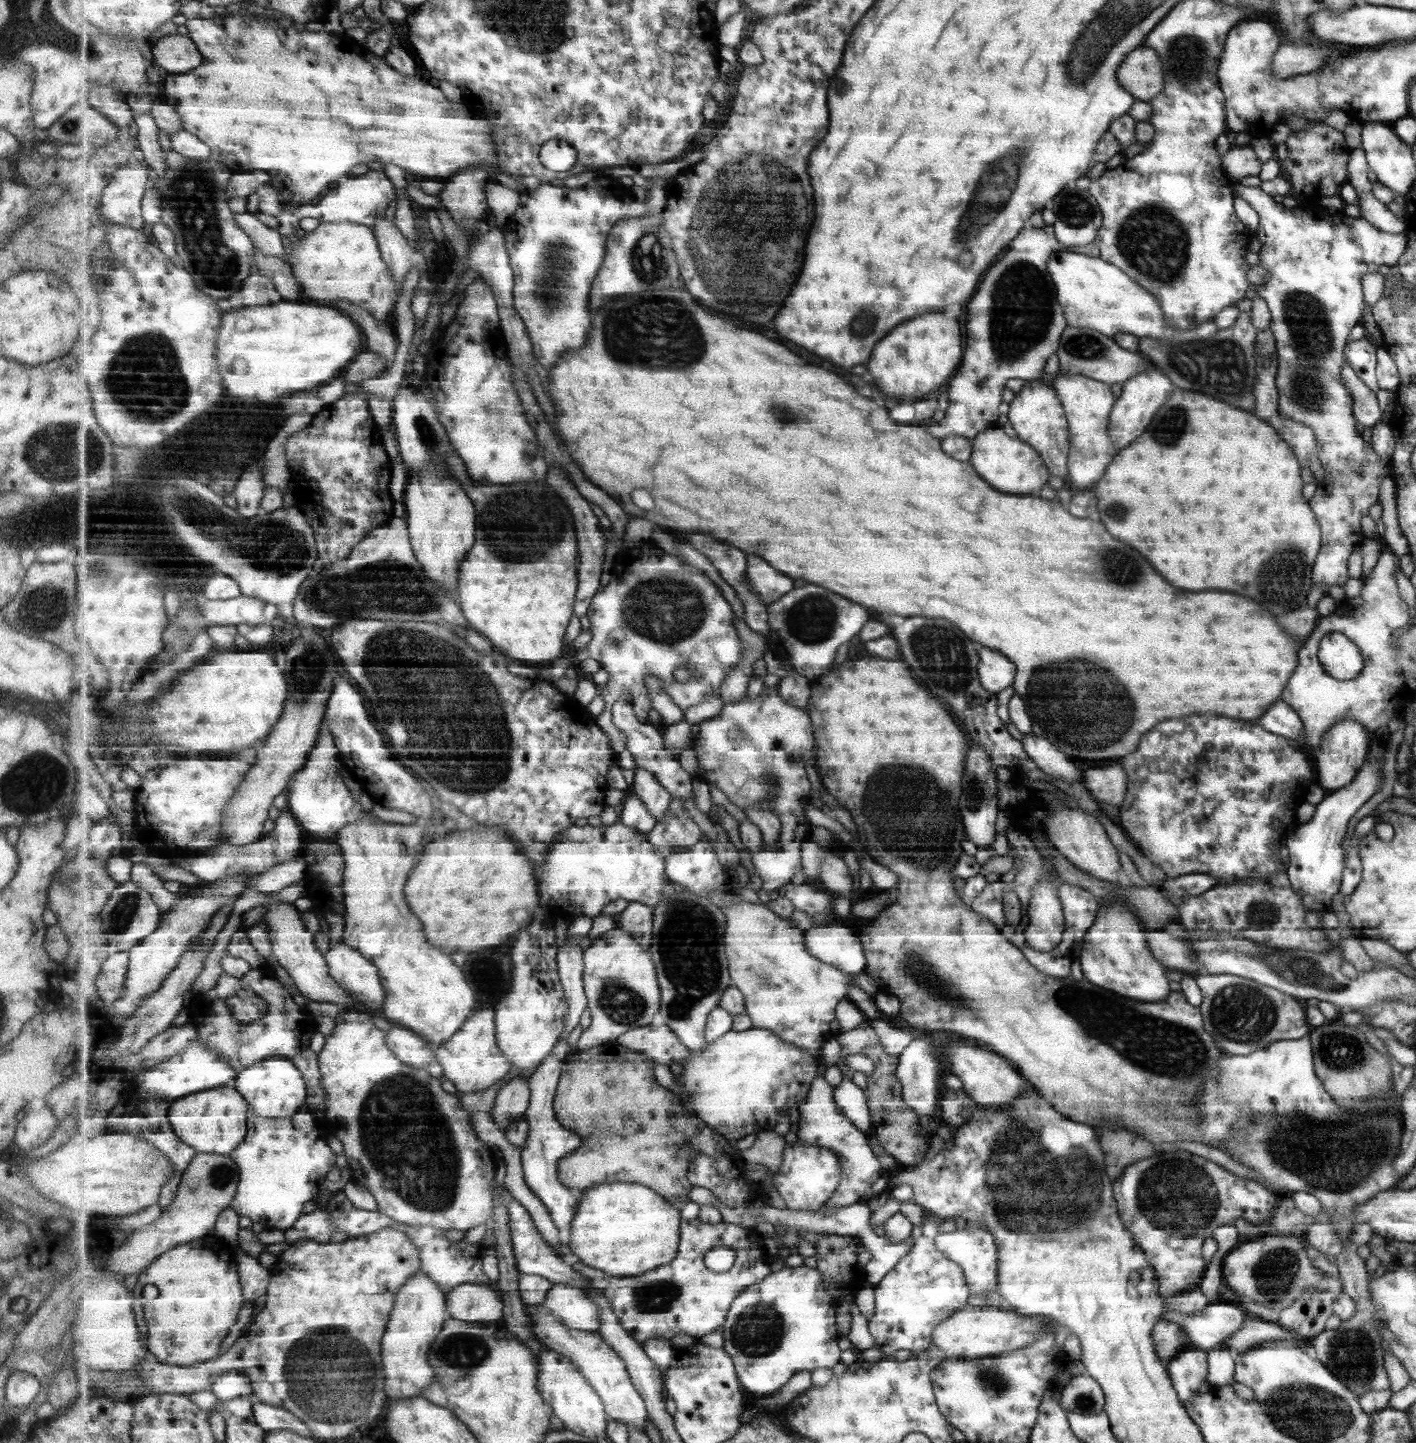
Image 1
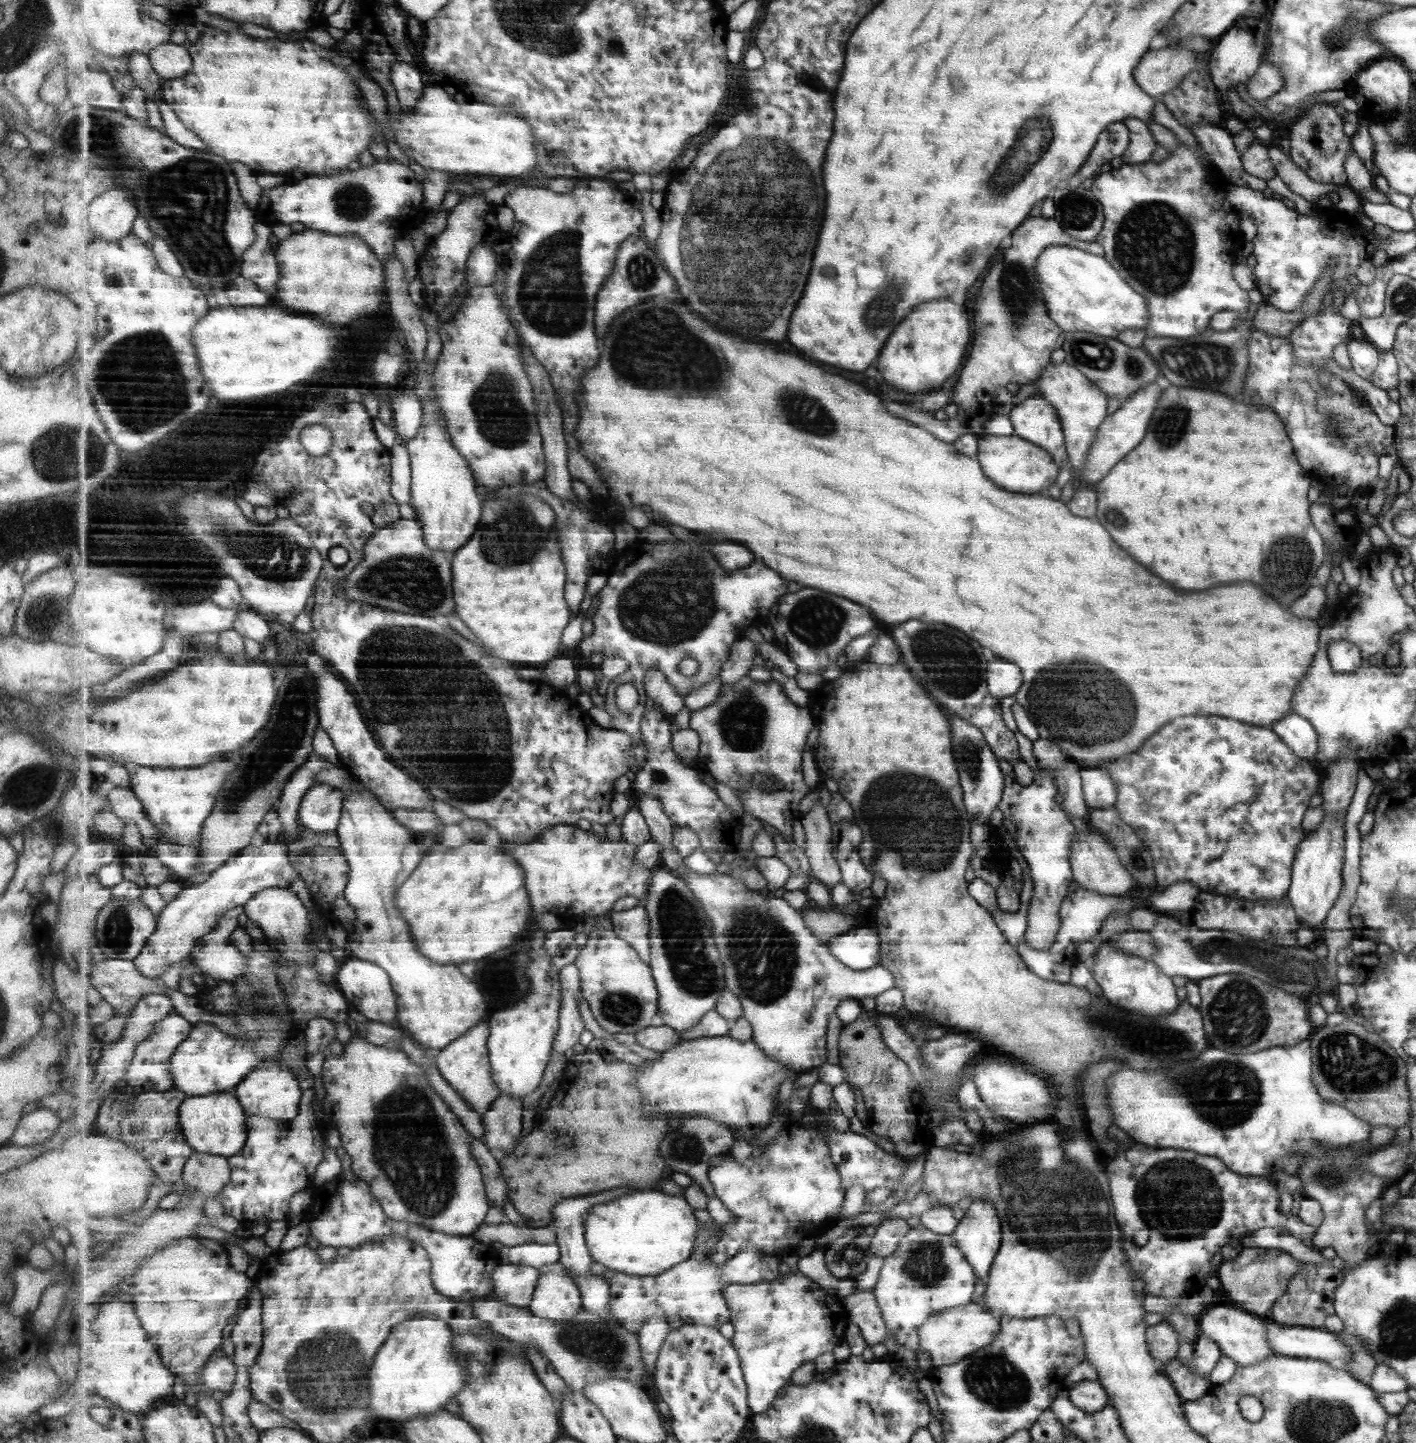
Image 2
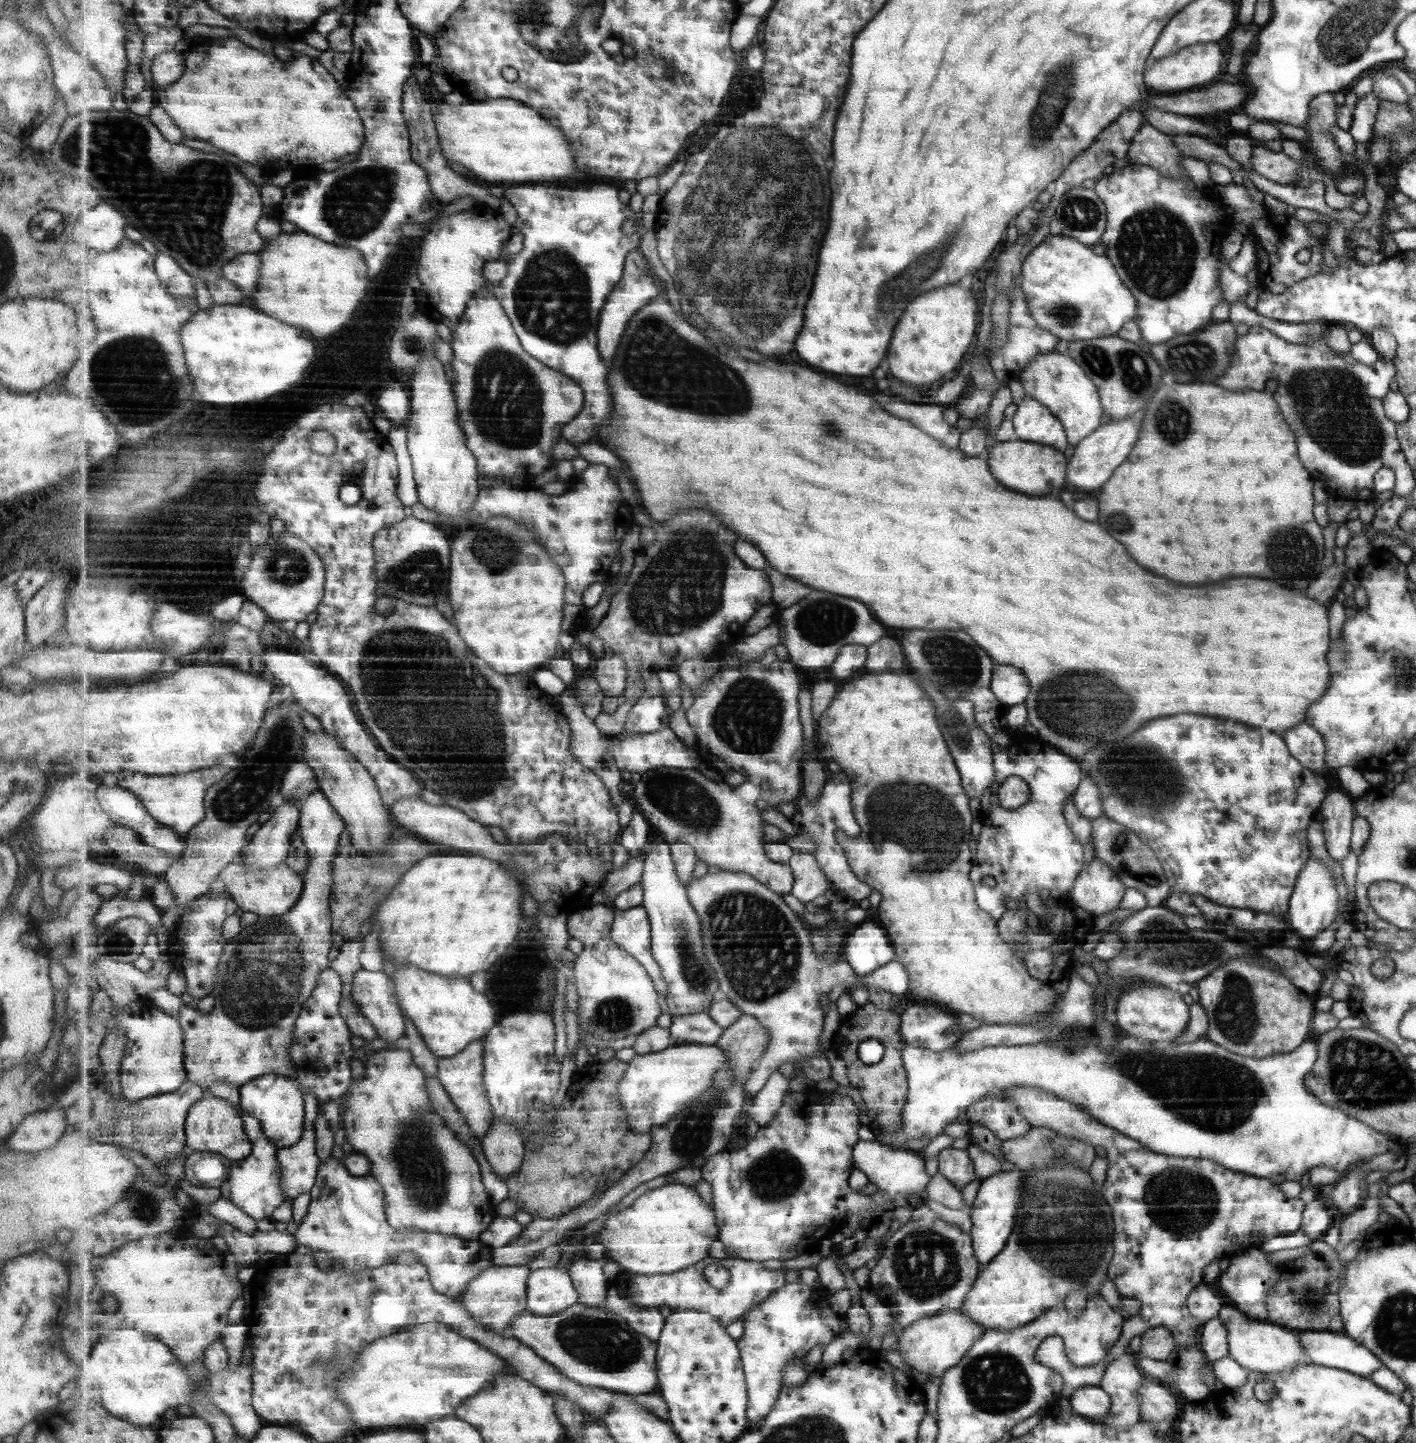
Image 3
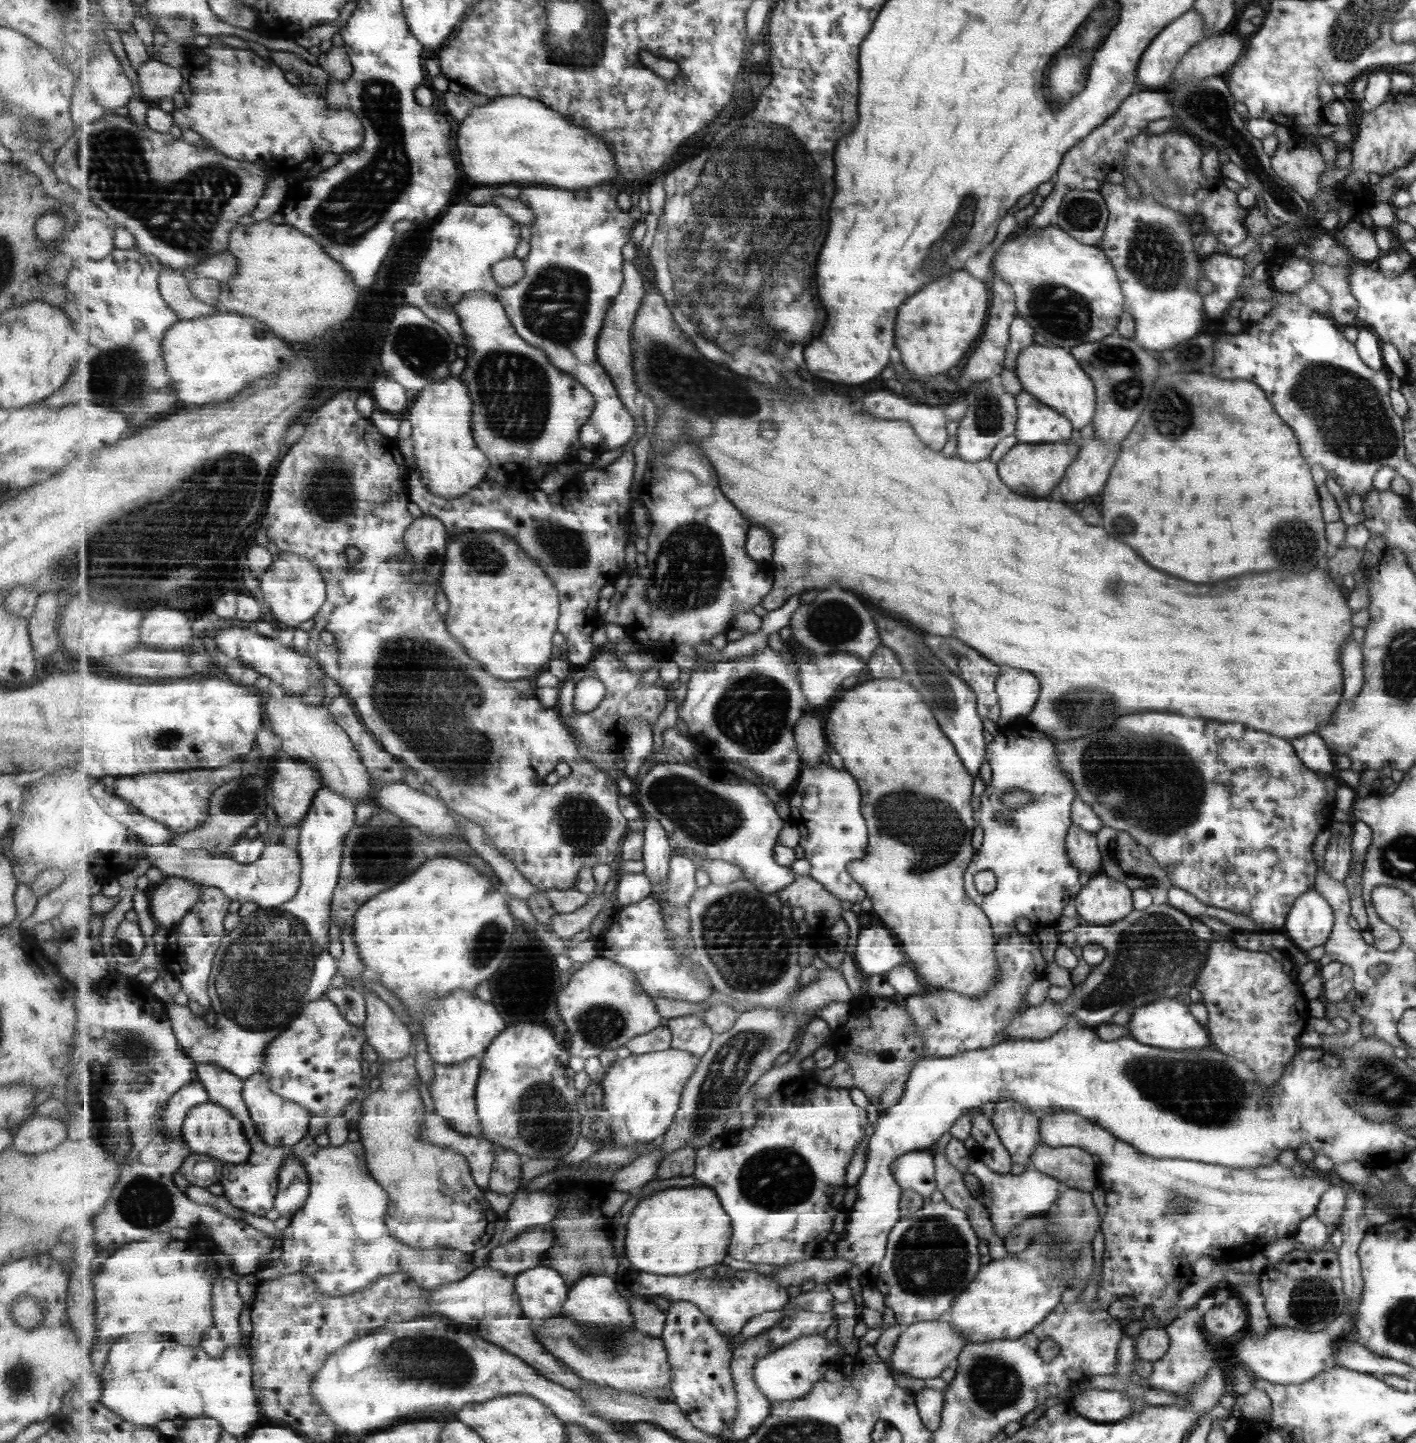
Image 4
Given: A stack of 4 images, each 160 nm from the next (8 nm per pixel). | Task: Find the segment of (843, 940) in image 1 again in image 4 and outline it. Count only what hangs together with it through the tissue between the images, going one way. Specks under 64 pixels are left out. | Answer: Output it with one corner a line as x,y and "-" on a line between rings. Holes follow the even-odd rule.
864,926
859,930
854,963
866,977
884,975
894,966
909,965
896,939
885,926

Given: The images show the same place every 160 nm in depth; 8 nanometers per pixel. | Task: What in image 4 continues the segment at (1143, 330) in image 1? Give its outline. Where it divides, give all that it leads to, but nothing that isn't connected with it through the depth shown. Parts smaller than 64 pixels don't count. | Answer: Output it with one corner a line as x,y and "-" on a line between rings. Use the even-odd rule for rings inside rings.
1046,226
1045,228
1033,231
1024,227
1017,229
1015,235
1011,237
1008,236
997,249
997,252
995,251
992,259
993,274
1003,277
1013,288
1017,312
1019,312
1019,314
1023,314
1023,318
1031,318
1031,326
1035,326
1035,334
1043,336
1047,342
1051,342
1051,344
1055,344
1055,346
1063,346
1063,350
1067,351
1071,350
1073,346
1083,344
1083,342
1101,340
1101,338
1105,338
1107,334
1111,334
1111,332
1116,329
1119,317
1122,313
1124,298
1119,281
1117,280
1116,274
1113,270
1113,264
1111,264
1110,260
1105,256
1105,253
1101,248
1096,246
1085,246
1085,243
1080,243
1078,240
1073,239
1058,227

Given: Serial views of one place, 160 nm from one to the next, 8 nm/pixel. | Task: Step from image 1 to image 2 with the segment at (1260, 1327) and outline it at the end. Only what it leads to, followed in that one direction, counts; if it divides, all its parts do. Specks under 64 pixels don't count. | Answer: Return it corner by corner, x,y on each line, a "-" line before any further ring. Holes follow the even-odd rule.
1267,1322
1264,1335
1267,1346
1275,1355
1322,1360
1336,1368
1346,1368
1346,1362
1351,1358
1349,1349
1329,1328
1295,1328

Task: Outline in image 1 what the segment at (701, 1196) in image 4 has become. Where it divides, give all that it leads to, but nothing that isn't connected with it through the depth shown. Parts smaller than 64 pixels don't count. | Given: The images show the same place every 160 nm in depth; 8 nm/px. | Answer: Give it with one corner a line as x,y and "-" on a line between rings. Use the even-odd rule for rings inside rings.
628,1182
589,1188
571,1221
571,1248
591,1268
615,1276
635,1276
674,1261
681,1242
682,1214
658,1191

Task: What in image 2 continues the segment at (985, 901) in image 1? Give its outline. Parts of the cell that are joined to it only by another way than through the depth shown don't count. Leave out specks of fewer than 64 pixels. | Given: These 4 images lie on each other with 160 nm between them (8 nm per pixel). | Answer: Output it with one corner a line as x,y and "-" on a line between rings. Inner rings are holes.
1133,886
1127,893
1121,896
1105,896
1096,892
1082,889
1078,887
1073,892
1067,893
1060,905
1058,915
1060,916
1060,927
1056,941
1046,951
1034,953
1030,946
1025,946
1023,942
1023,933
1026,927
1013,926
1013,914
1002,911
998,907
992,908
991,914
995,915
995,921
999,922
999,930
1003,930
1003,934
1007,934
1007,942
1011,942
1011,946
1015,946
1015,950
1019,950
1019,954
1023,954
1023,962
1026,966
1046,981
1058,983
1069,982
1069,970
1074,964
1077,964
1077,946
1082,942
1094,942
1096,934
1101,928
1102,920
1109,913
1126,913
1135,903
1143,903
1148,899
1148,894

